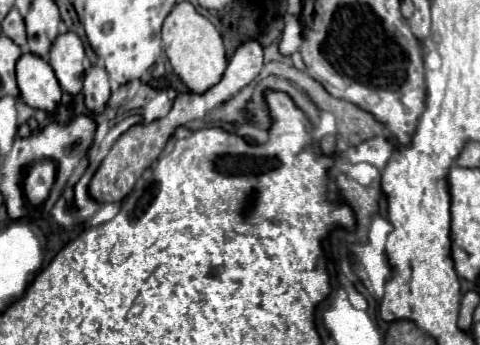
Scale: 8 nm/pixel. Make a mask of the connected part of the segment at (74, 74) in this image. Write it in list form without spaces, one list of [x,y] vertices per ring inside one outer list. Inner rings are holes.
[[[59,33],[49,51],[49,65],[53,67],[59,85],[69,95],[77,95],[83,89],[83,73],[85,73],[85,49],[81,39],[73,33]]]

